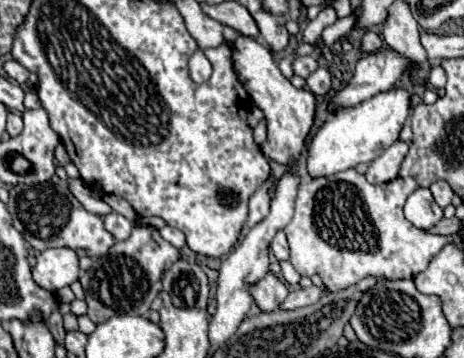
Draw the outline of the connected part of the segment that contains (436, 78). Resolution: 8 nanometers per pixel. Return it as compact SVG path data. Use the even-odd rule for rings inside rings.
M434 66L434 68L430 70L428 82L430 82L434 88L444 88L444 84L446 84L446 74L444 74L442 66Z

